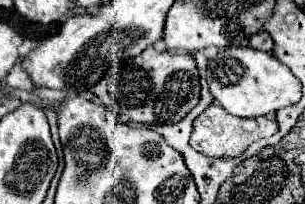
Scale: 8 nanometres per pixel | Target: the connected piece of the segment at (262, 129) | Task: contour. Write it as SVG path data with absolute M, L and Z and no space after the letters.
M221 105L207 107L195 121L193 121L193 135L191 145L195 151L207 155L207 157L237 157L241 155L253 141L271 137L277 133L277 121L269 117L255 117L255 119L241 119L229 115Z

